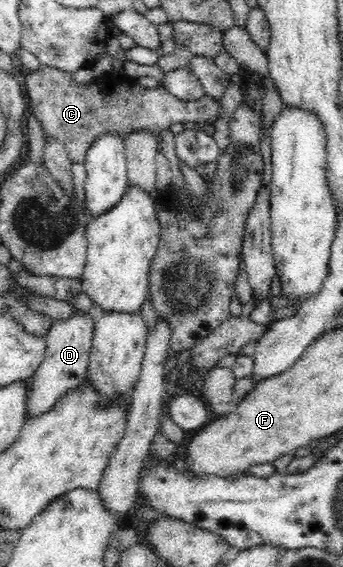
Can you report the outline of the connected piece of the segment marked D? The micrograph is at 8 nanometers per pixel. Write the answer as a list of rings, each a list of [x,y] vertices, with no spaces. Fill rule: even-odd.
[[[77,309],[75,314],[67,317],[67,320],[54,320],[47,332],[47,353],[43,363],[35,370],[35,375],[32,378],[32,390],[28,395],[27,400],[27,420],[32,419],[34,416],[39,416],[43,412],[50,411],[55,404],[55,401],[59,400],[65,392],[69,392],[71,388],[77,388],[79,384],[82,384],[87,376],[87,368],[90,366],[92,341],[94,338],[94,320],[93,316],[87,311],[80,312]]]

